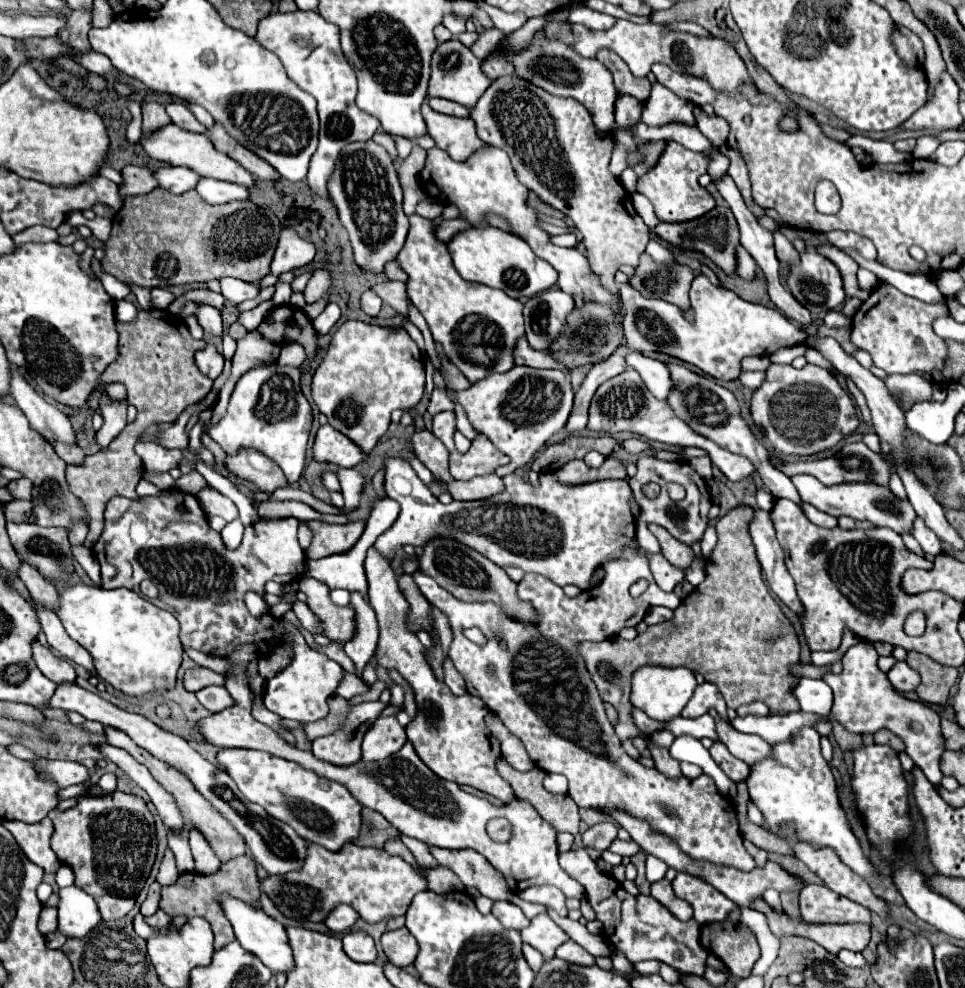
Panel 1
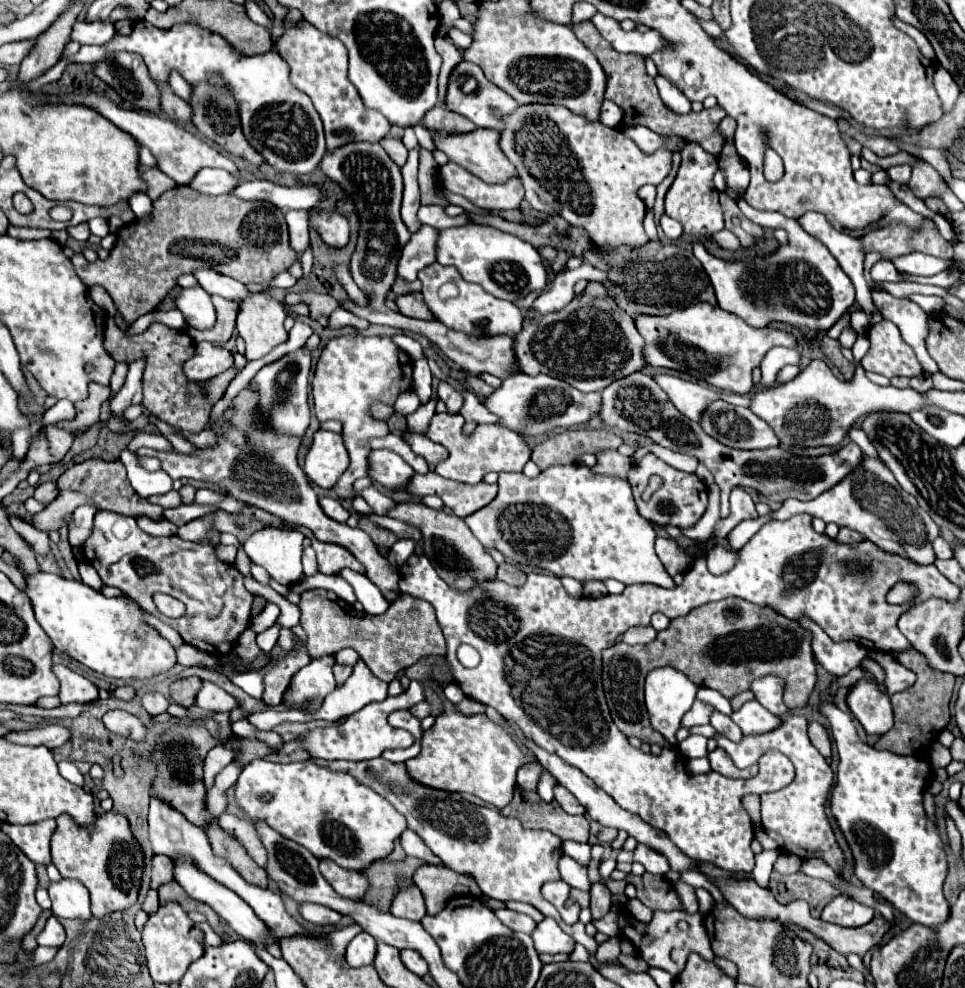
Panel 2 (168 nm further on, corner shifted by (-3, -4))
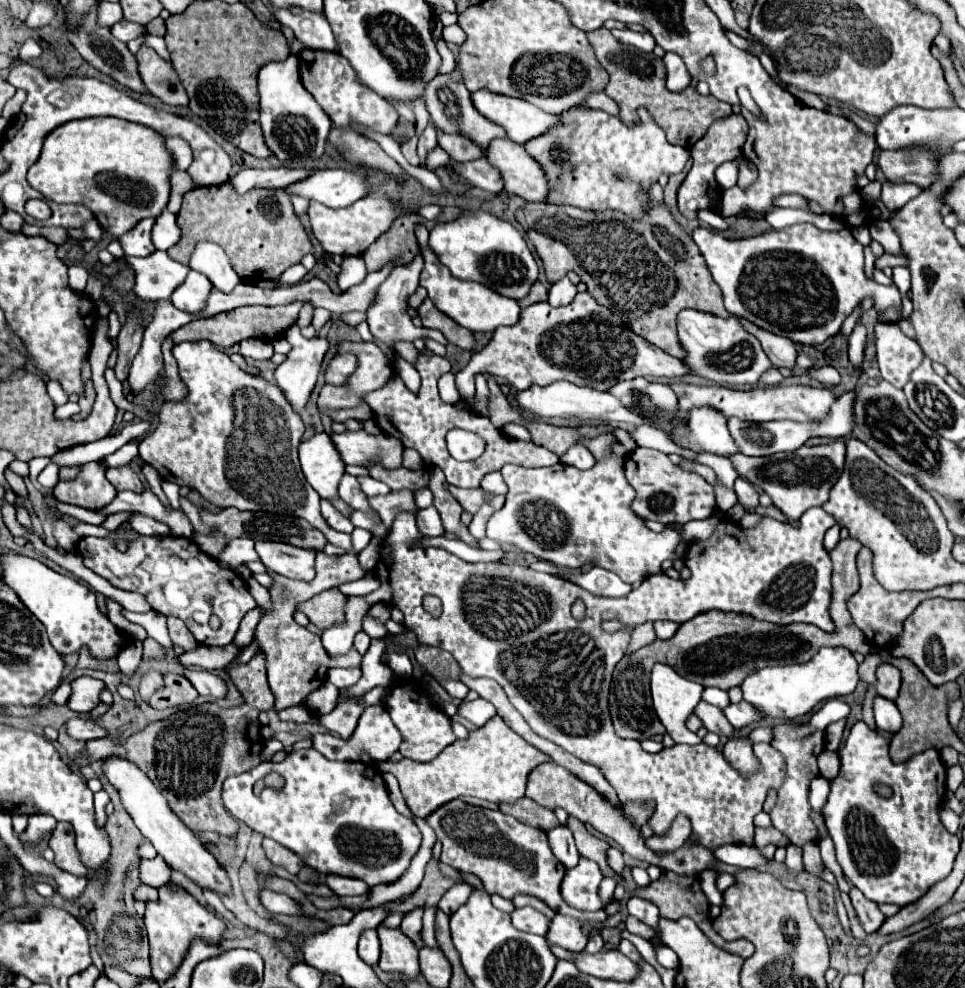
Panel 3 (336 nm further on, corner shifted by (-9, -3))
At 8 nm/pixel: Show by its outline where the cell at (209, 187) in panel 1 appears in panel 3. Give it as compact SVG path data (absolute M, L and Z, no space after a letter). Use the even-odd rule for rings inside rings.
M325 169L293 183L287 193L315 199L327 207L349 207L369 193L369 185L355 169Z

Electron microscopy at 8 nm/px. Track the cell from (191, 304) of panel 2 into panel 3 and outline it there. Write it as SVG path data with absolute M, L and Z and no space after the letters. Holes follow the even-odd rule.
M189 271L187 279L173 291L171 301L177 309L187 311L187 313L195 313L203 309L203 303L207 301L207 295L211 291L211 281L197 271Z

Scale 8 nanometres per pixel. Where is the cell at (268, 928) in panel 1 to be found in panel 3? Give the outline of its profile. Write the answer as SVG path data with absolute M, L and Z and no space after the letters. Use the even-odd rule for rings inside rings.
M111 755L103 763L103 773L107 781L117 789L125 811L131 815L141 835L153 843L153 847L167 861L169 867L185 873L191 881L195 881L201 887L209 887L211 891L215 891L215 887L223 887L223 891L227 891L227 879L223 879L223 871L215 867L215 859L207 855L207 849L199 843L195 833L169 809L167 799L163 799L159 789L137 765L133 765L123 757Z

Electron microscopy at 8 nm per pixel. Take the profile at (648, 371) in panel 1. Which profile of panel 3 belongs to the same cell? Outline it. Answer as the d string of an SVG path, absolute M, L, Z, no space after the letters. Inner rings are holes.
M701 407L699 411L691 411L689 419L691 437L670 439L681 449L689 449L695 453L713 453L721 457L731 457L739 453L739 447L735 445L727 423L719 411L711 411L707 407Z

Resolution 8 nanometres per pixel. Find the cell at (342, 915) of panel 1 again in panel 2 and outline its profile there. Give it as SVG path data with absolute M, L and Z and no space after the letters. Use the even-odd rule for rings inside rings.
M301 904L299 912L307 922L313 922L317 926L335 926L343 918L343 914L321 904Z

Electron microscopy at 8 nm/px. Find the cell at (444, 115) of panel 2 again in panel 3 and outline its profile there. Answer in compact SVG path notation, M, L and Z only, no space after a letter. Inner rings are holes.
M439 131L439 145L457 163L475 161L475 159L481 159L483 157L483 151L479 151L479 147L475 147L475 143L471 143L469 139L463 139L461 135L443 135Z

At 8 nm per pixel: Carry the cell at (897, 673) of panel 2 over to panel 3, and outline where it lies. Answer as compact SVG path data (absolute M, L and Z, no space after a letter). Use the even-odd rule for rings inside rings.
M879 665L877 669L877 683L875 683L875 691L879 697L885 697L889 701L895 701L899 695L899 687L901 687L901 675L899 671L895 671L895 667L891 665Z

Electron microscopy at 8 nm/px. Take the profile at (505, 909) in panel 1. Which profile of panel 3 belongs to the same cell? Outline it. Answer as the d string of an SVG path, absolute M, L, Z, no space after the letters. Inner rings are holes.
M523 907L523 909L515 909L511 913L511 919L513 919L513 927L519 929L519 931L525 931L525 933L535 933L535 935L541 935L545 937L547 931L549 931L549 919L535 911L533 907Z

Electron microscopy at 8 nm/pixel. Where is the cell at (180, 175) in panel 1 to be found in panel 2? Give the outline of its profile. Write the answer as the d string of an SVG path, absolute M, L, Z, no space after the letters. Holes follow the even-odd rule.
M203 168L201 172L195 174L195 178L187 186L205 196L219 196L219 194L227 194L237 184L239 184L239 180L225 170Z

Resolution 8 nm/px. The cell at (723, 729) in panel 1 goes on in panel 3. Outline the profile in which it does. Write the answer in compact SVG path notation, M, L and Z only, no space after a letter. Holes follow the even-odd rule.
M701 701L701 703L695 707L693 713L701 719L701 723L703 723L703 727L705 727L707 731L717 733L719 737L731 737L731 735L735 735L735 729L727 723L727 719L723 719L721 709L717 709L717 707L713 707L713 705Z

